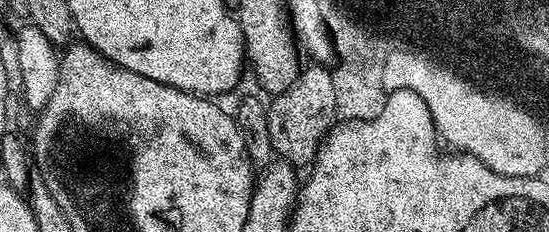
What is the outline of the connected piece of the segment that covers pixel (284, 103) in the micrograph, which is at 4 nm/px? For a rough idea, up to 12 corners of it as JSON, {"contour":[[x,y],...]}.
{"contour":[[325,64],[269,102],[275,154],[309,166],[339,114]]}

